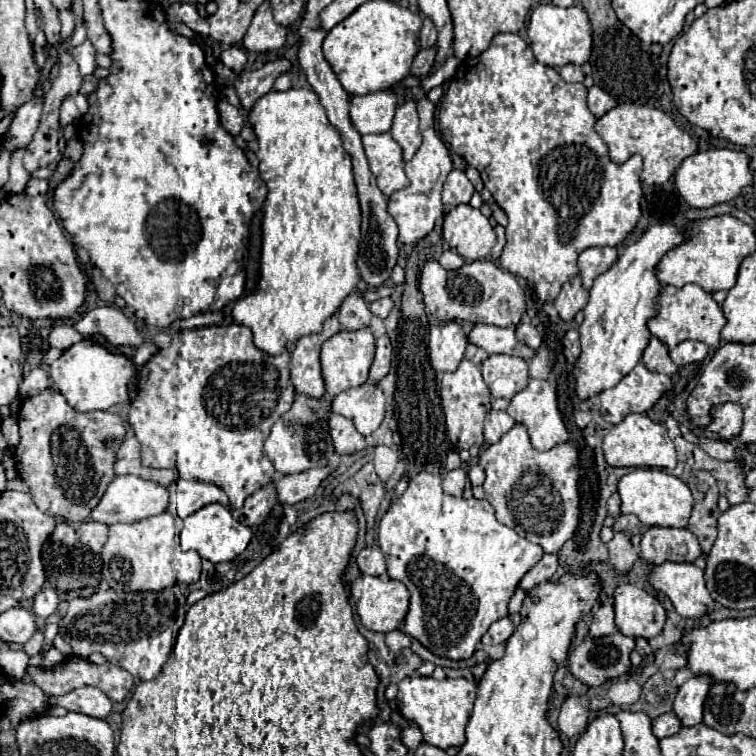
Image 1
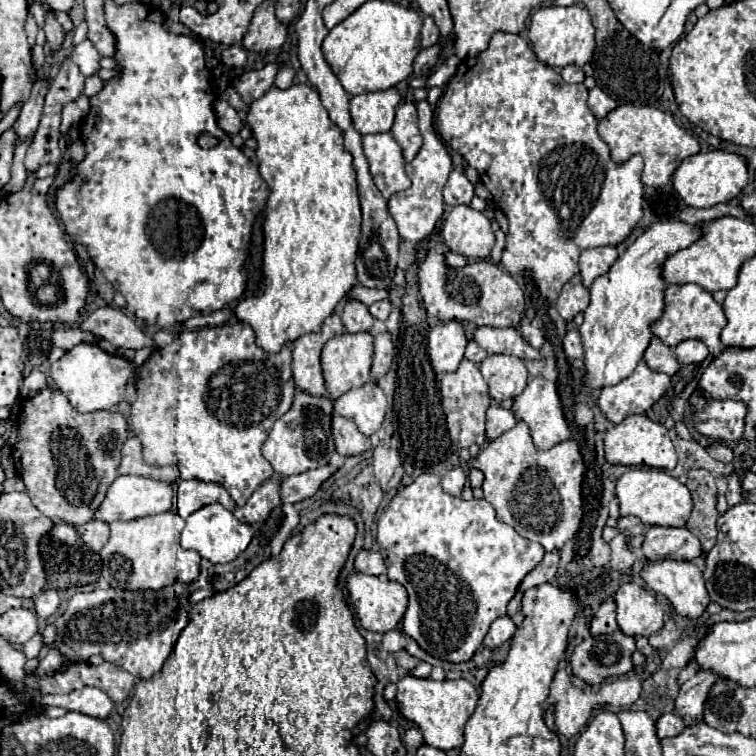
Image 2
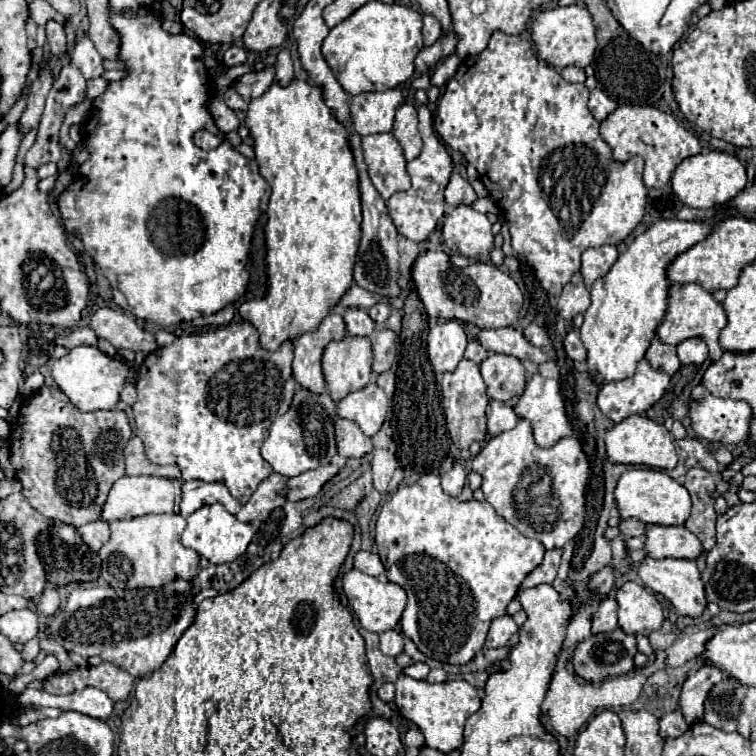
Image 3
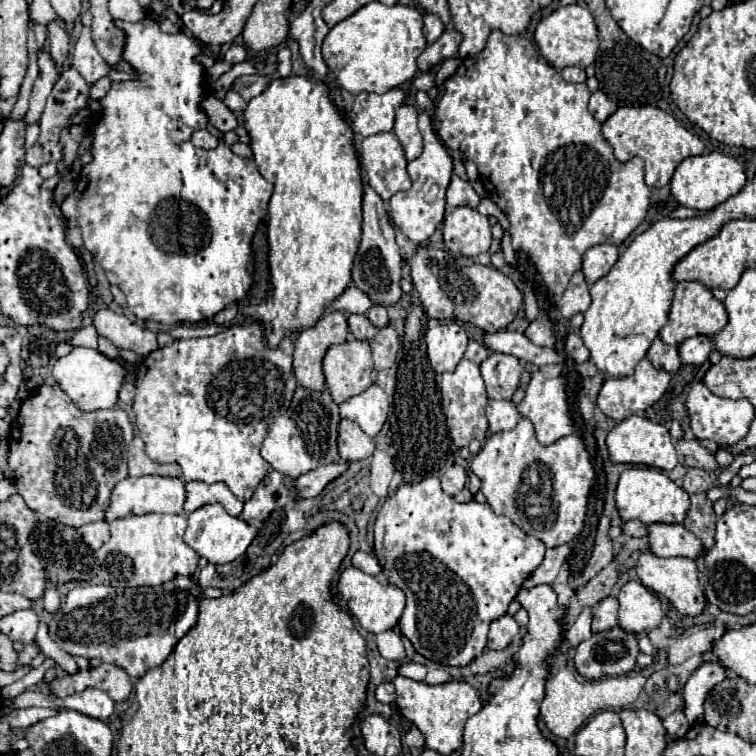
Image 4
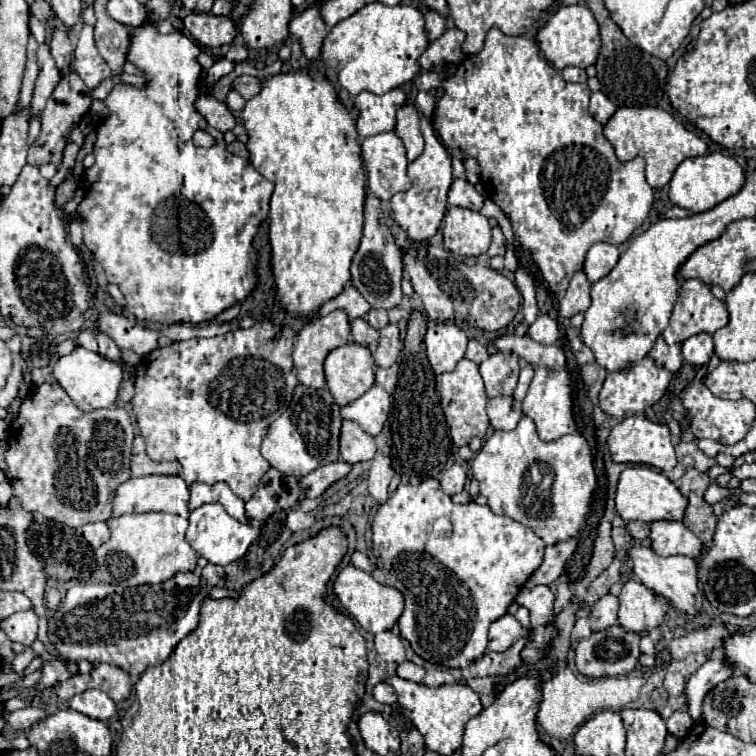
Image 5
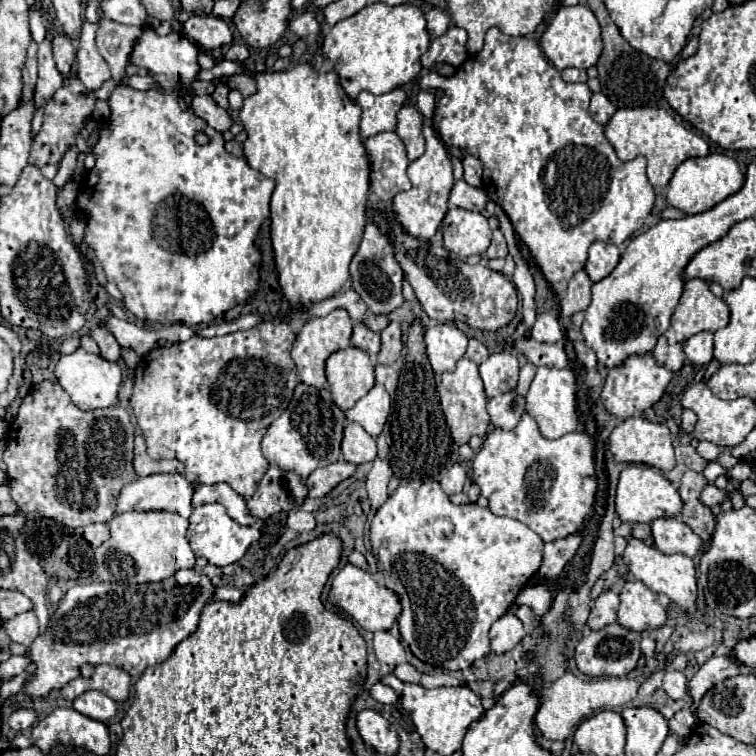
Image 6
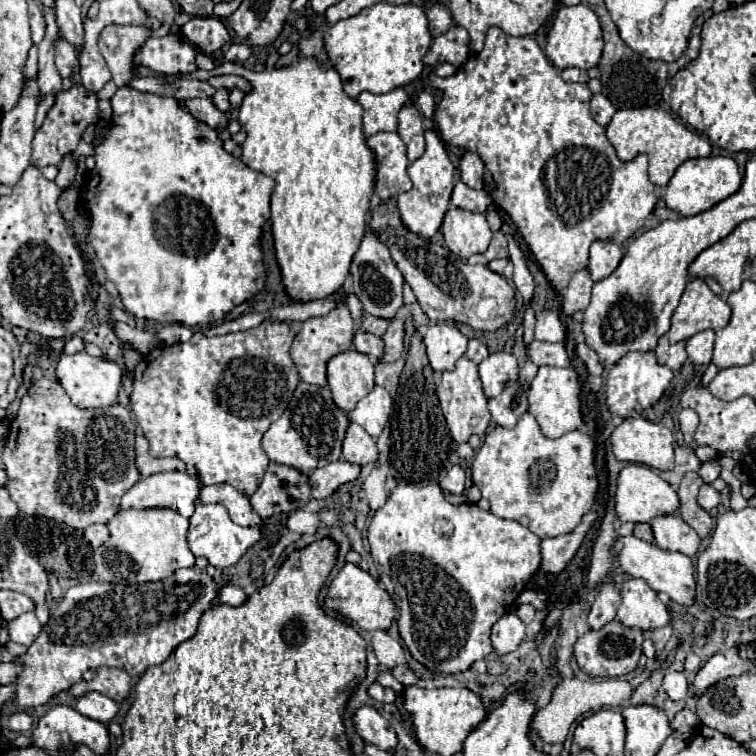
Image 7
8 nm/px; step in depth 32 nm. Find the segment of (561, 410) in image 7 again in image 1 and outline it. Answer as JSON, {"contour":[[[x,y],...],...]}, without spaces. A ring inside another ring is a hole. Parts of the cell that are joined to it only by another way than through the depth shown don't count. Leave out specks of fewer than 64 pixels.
{"contour":[[[532,378],[528,382],[528,386],[512,398],[512,402],[508,406],[508,414],[516,422],[520,422],[520,424],[524,424],[528,428],[532,446],[536,450],[550,450],[556,444],[562,444],[562,442],[566,442],[570,438],[568,430],[566,430],[566,422],[564,422],[564,418],[560,414],[560,408],[558,408],[556,386],[550,384],[548,380],[536,380],[536,378]]]}

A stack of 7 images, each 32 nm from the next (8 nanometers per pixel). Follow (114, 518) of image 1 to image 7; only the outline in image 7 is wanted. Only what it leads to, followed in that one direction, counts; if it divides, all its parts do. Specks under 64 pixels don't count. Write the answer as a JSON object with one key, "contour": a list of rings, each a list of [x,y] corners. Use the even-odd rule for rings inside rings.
{"contour":[[[160,472],[142,478],[134,488],[130,488],[120,508],[156,508],[170,506],[178,508],[182,516],[190,518],[196,510],[196,496],[200,496],[200,476],[190,472]]]}

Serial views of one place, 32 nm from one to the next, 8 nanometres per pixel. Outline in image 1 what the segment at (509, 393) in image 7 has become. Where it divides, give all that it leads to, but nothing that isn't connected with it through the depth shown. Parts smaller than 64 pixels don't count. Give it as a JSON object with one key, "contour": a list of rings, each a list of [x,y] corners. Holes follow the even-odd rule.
{"contour":[[[492,408],[486,416],[486,422],[484,422],[484,438],[488,444],[492,442],[498,442],[502,434],[506,434],[510,428],[514,428],[514,420],[512,416],[508,416],[506,410],[496,410]]]}

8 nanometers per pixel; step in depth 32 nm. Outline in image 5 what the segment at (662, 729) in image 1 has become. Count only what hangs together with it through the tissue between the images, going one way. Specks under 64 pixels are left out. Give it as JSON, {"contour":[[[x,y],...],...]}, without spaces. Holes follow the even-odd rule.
{"contour":[[[678,710],[666,720],[668,732],[678,736],[678,738],[684,738],[692,730],[692,726],[694,726],[694,720],[692,720],[692,716],[686,710]]]}

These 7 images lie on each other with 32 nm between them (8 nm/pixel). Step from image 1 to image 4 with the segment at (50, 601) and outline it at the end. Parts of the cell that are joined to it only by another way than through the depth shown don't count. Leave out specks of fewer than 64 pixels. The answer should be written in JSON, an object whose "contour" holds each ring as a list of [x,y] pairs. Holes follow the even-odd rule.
{"contour":[[[50,586],[46,592],[44,592],[44,598],[42,598],[42,606],[46,612],[56,612],[58,606],[60,606],[60,596],[58,596],[58,590],[54,586]]]}

